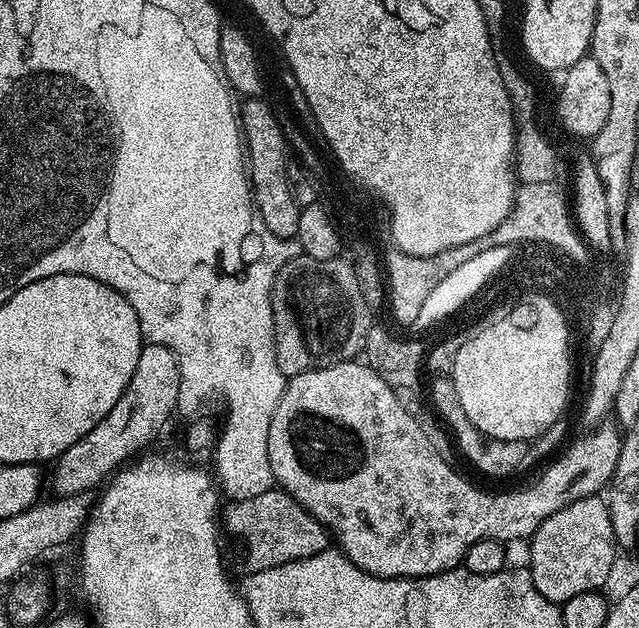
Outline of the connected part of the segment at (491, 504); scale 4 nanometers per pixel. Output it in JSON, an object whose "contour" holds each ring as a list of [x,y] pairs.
{"contour":[[[344,360],[341,364],[331,364],[329,368],[315,368],[306,370],[302,374],[291,377],[284,385],[284,393],[278,402],[278,410],[274,410],[274,418],[270,418],[270,438],[268,439],[268,453],[270,454],[270,470],[273,481],[283,491],[289,492],[295,500],[302,505],[322,526],[327,528],[331,539],[338,543],[339,551],[354,562],[366,574],[377,576],[383,580],[399,580],[401,578],[415,578],[418,576],[437,576],[439,572],[450,572],[453,568],[461,567],[464,563],[466,550],[474,546],[474,542],[483,540],[498,540],[509,542],[508,540],[524,540],[536,533],[538,526],[550,518],[550,514],[558,514],[562,506],[570,506],[570,502],[578,502],[587,496],[597,495],[611,481],[614,470],[618,466],[620,457],[620,446],[622,443],[622,432],[615,423],[604,422],[593,427],[589,436],[584,436],[581,440],[576,440],[564,453],[560,460],[556,460],[540,476],[537,484],[532,484],[529,488],[516,488],[513,492],[483,492],[480,488],[475,488],[464,476],[459,476],[457,469],[447,465],[441,455],[434,450],[426,434],[424,425],[420,420],[416,421],[408,413],[408,408],[399,400],[398,392],[390,387],[379,377],[367,363],[356,360]]]}

